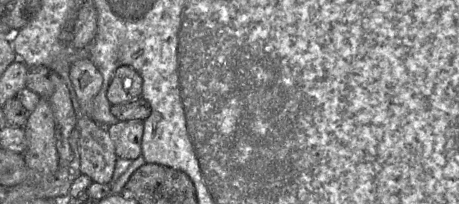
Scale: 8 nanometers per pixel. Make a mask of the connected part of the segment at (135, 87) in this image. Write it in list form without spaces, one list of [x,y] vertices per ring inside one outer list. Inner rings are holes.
[[[122,65],[115,71],[107,90],[107,98],[113,104],[129,102],[141,97],[143,79],[132,67]]]

